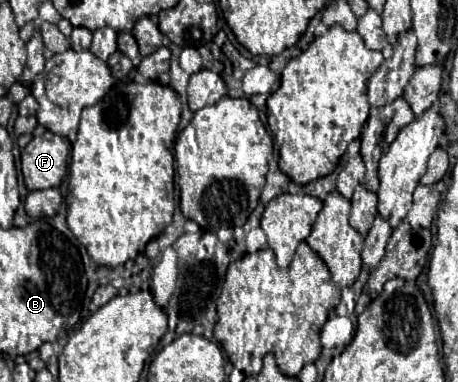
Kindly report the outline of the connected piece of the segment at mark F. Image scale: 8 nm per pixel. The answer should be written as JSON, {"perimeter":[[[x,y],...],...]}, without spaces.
{"perimeter":[[[41,135],[21,151],[21,171],[25,187],[35,189],[53,189],[67,175],[69,159],[69,141],[61,135]]]}

